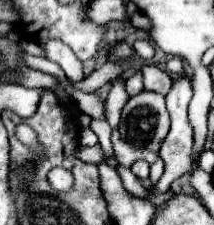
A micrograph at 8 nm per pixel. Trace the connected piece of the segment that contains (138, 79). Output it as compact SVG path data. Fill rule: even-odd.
M141 71L135 72L133 76L126 80L126 92L129 97L135 96L143 91L143 77Z

